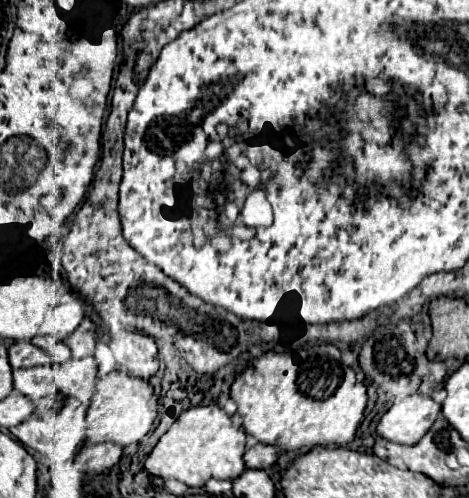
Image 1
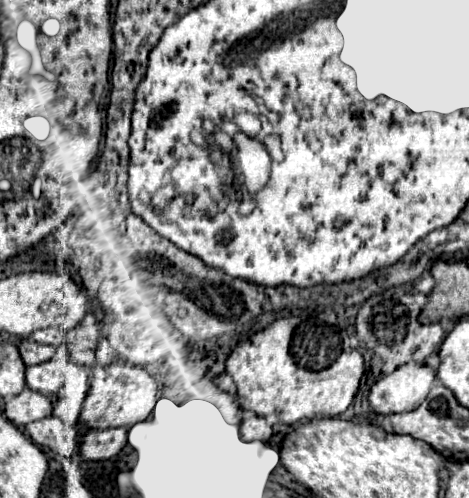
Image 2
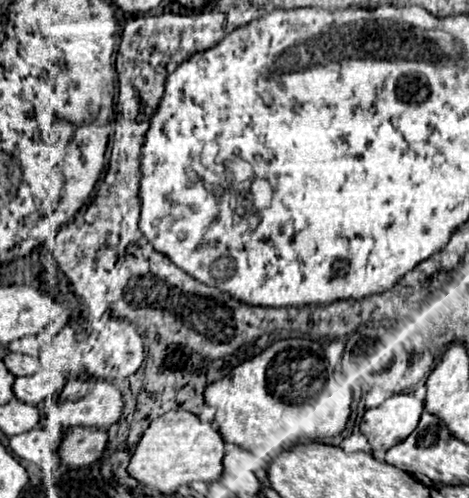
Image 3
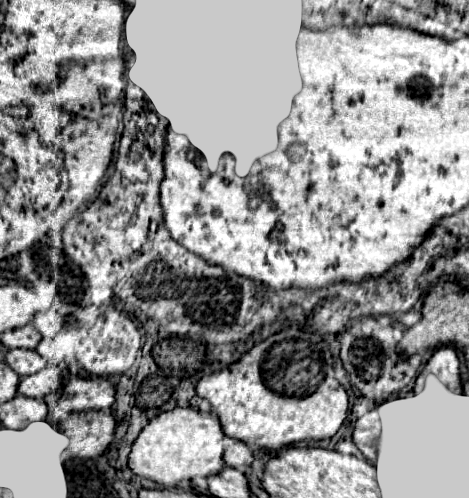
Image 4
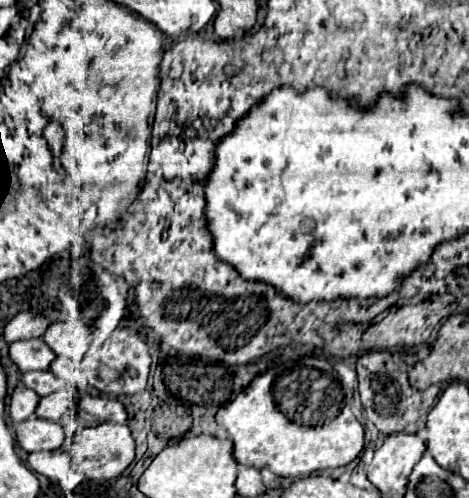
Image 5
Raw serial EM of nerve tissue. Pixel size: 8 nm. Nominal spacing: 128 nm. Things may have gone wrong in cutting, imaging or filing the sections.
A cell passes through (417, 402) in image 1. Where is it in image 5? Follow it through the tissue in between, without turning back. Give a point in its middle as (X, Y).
(389, 470)

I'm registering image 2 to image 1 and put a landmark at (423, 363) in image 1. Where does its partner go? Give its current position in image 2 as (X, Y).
(427, 329)

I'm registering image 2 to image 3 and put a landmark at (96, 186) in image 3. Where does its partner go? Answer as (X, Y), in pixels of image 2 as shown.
(98, 160)

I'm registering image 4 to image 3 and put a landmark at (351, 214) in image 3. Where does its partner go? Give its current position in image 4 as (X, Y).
(356, 209)

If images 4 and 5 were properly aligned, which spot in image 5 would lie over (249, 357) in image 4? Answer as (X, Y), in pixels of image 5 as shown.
(266, 386)

